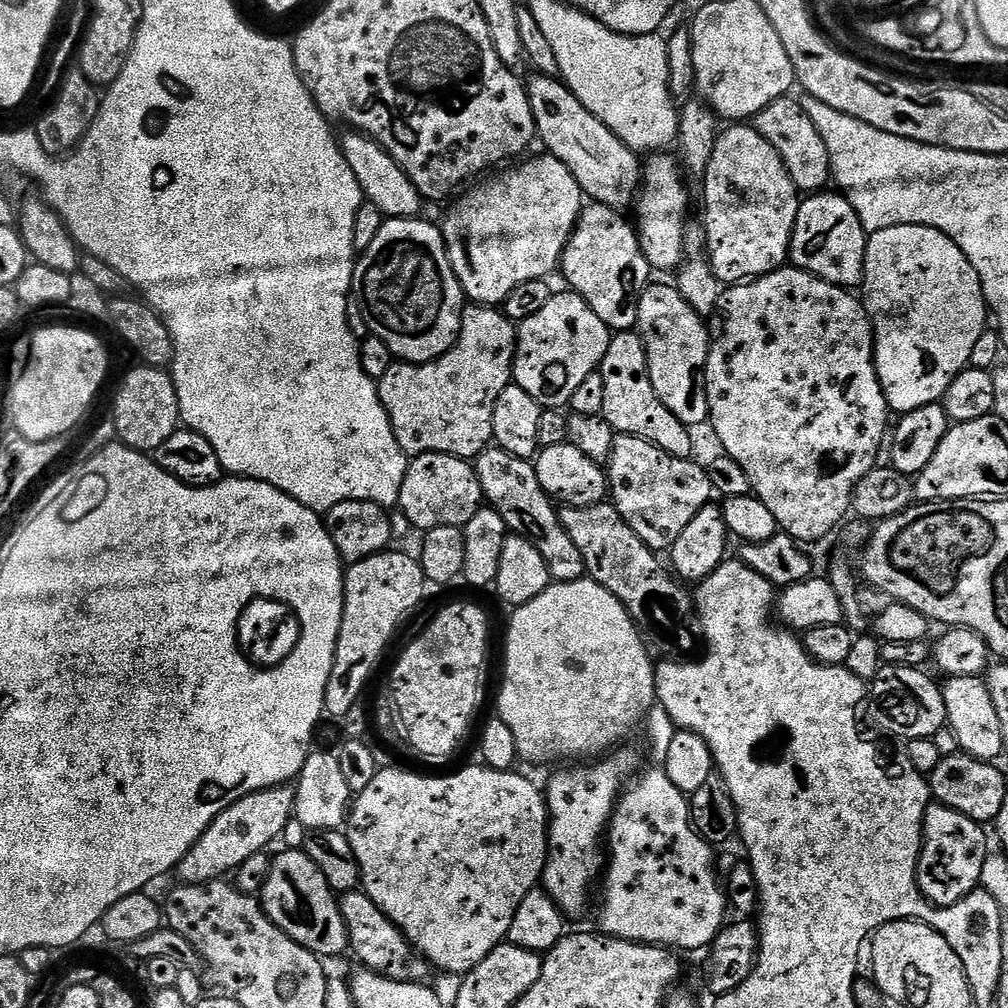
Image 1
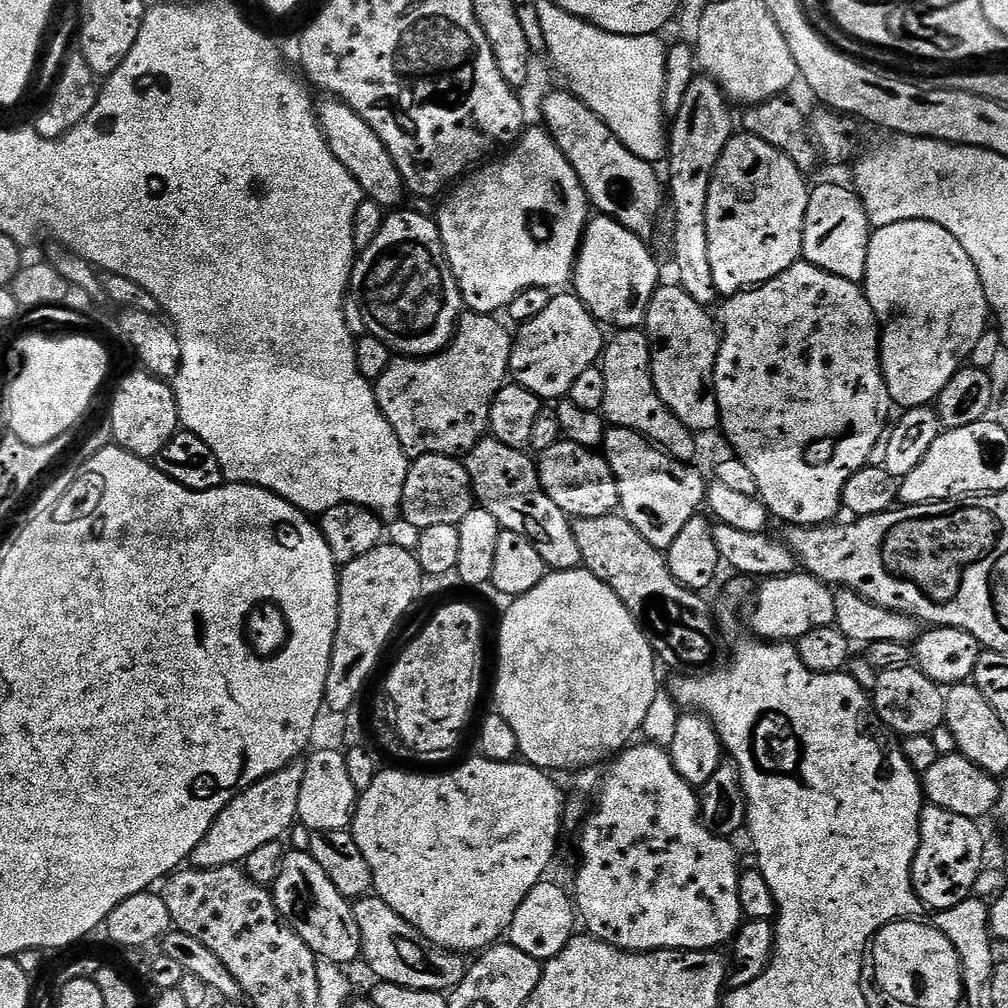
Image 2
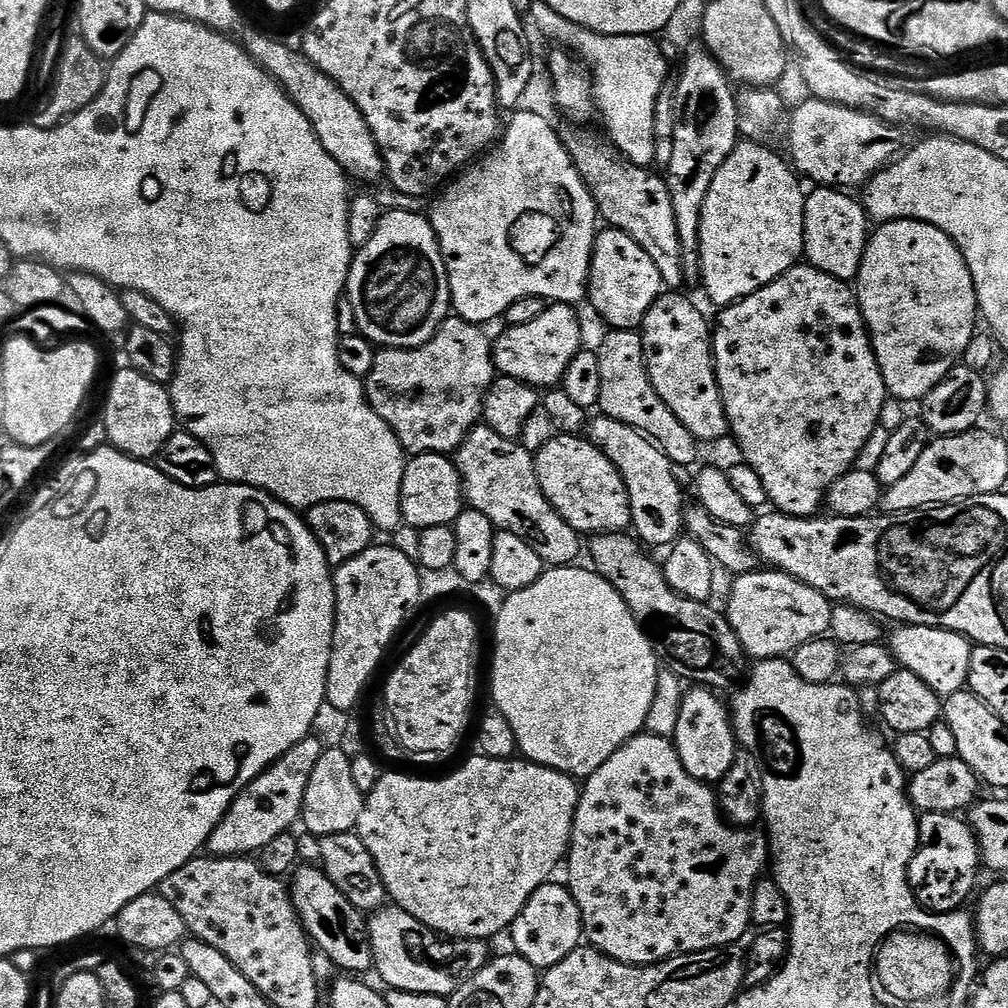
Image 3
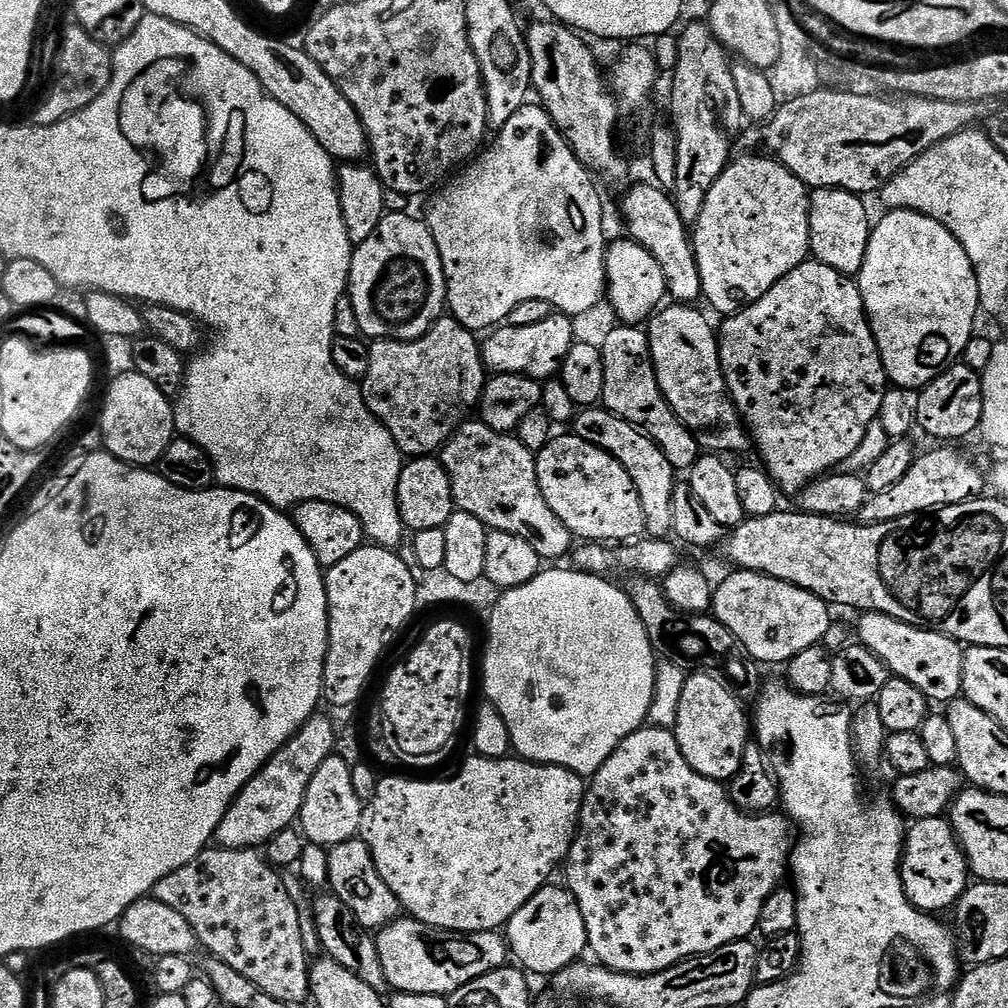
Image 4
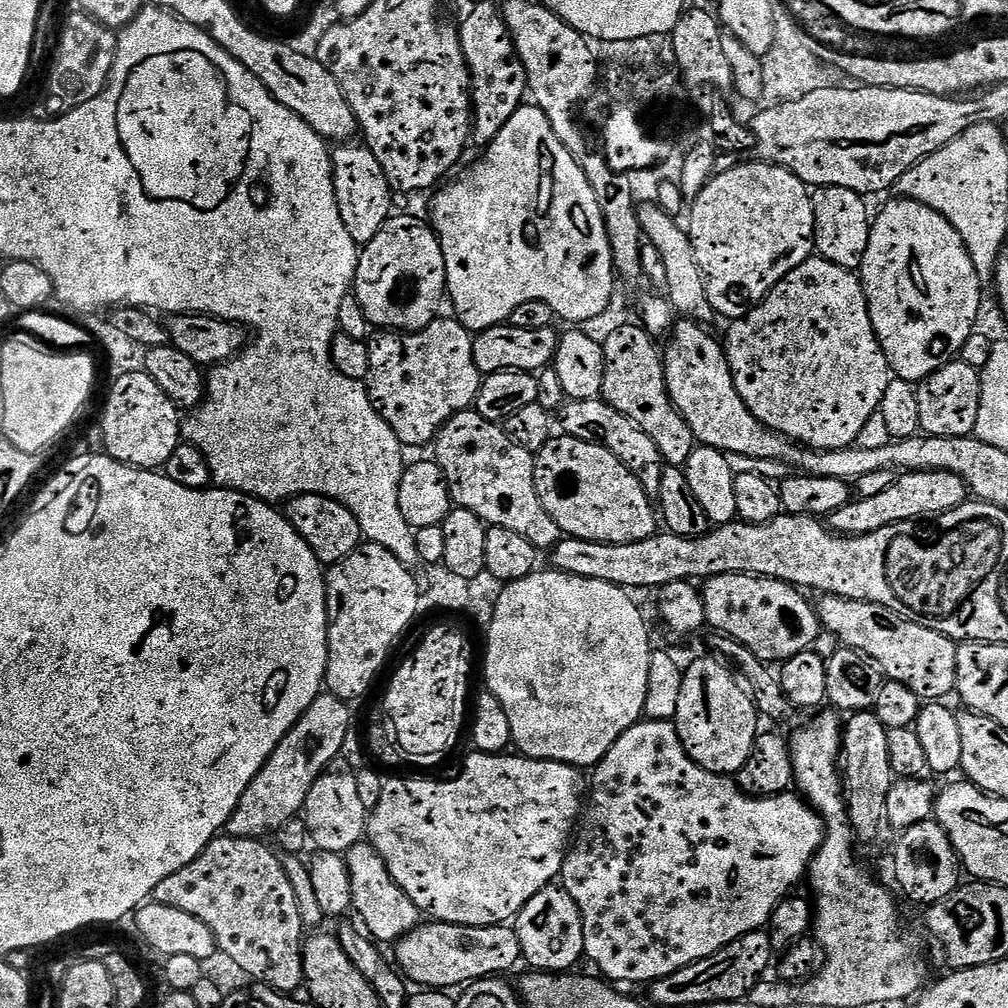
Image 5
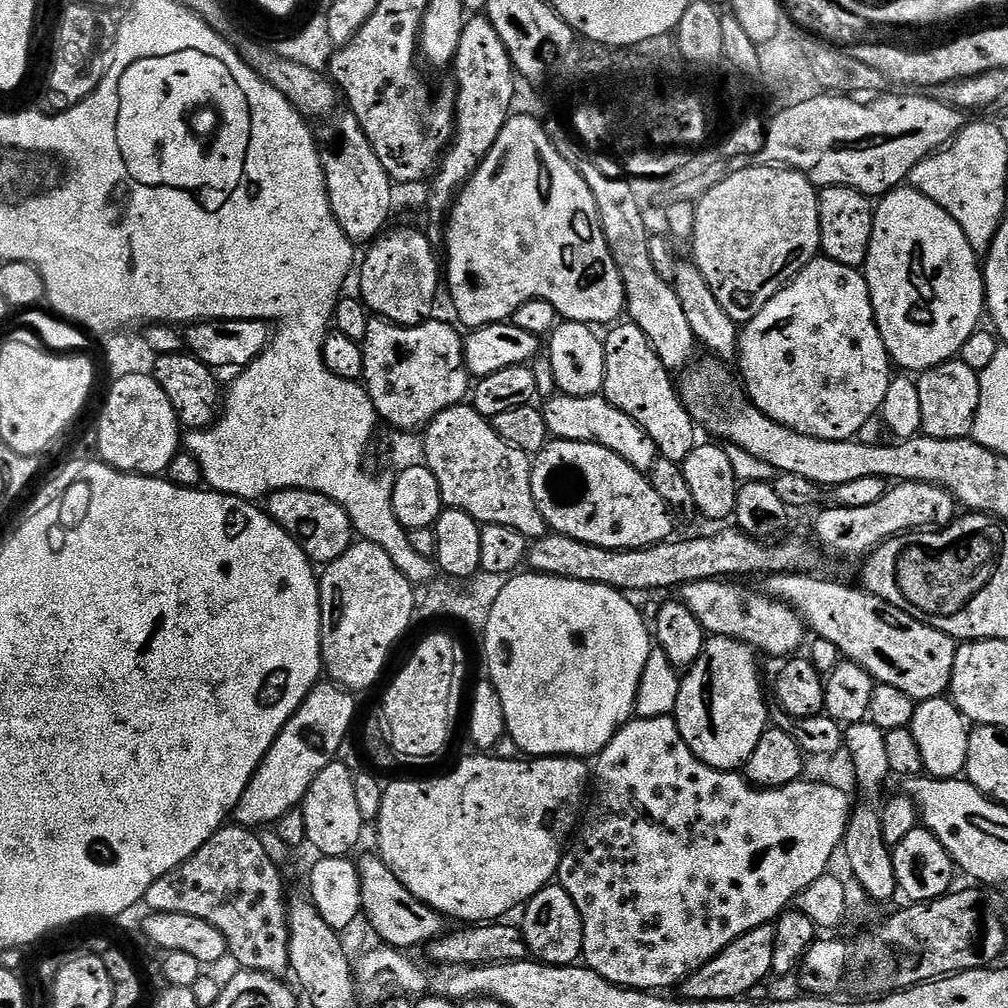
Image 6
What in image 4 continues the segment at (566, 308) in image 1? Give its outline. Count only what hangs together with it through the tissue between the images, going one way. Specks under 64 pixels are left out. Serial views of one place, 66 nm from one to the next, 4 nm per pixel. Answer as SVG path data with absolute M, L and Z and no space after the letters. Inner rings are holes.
M553 314L534 326L497 327L489 335L493 336L488 341L485 339L482 344L485 365L496 374L509 372L529 376L531 380L549 381L559 373L566 354L572 349L574 343L572 324L573 321L569 317Z

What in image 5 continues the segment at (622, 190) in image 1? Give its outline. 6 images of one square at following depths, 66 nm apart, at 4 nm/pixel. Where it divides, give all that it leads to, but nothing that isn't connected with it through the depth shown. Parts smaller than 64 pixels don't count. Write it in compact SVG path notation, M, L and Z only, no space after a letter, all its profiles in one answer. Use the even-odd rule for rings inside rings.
M657 204L641 205L637 212L640 229L644 233L647 243L662 254L667 278L666 295L673 311L677 315L695 320L697 323L710 324L710 321L715 321L716 315L706 294L704 276L694 258L692 240L687 231L681 225L679 227L676 224L677 219Z

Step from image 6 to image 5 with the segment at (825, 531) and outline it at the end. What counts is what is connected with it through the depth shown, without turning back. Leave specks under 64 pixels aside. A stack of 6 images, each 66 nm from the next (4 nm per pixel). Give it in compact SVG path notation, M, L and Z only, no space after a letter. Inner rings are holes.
M905 472L897 475L896 481L886 490L882 490L882 494L874 494L874 498L862 496L842 506L842 510L838 510L830 518L830 524L837 533L861 536L898 522L907 520L920 522L925 518L935 518L941 512L948 512L951 508L965 503L969 496L968 486L961 476L949 472Z

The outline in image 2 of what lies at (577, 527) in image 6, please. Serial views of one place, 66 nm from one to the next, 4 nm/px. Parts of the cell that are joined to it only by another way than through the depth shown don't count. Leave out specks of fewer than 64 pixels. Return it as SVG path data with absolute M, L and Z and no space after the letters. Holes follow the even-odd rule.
M561 439L560 443L550 446L550 450L539 453L538 467L540 481L554 506L570 518L602 518L613 515L620 507L618 486L608 461L599 451L574 445Z

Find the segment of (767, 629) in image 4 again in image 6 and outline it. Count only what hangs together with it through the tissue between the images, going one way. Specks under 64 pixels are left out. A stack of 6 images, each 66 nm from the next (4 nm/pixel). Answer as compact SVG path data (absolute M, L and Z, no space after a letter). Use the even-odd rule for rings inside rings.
M727 579L699 580L687 585L686 603L688 609L698 618L705 633L712 636L729 636L749 644L757 653L768 656L791 657L800 647L805 647L806 625L800 613L791 604L763 591L743 588L743 583L729 582Z

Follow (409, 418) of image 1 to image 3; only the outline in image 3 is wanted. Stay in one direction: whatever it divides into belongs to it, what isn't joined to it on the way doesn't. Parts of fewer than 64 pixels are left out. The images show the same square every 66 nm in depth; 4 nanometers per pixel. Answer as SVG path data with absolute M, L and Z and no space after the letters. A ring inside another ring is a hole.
M452 314L445 320L444 325L440 327L438 334L434 336L430 343L423 344L417 348L389 348L377 355L374 370L366 377L368 404L378 414L378 418L382 418L382 422L386 422L390 430L394 430L394 434L398 438L400 445L403 446L405 453L412 456L421 456L427 452L439 452L441 454L455 453L460 444L468 437L468 433L481 423L484 415L484 399L490 390L493 380L498 375L494 355L494 340L491 335L488 337L484 332L487 331L481 325L471 324L463 320L461 316Z

